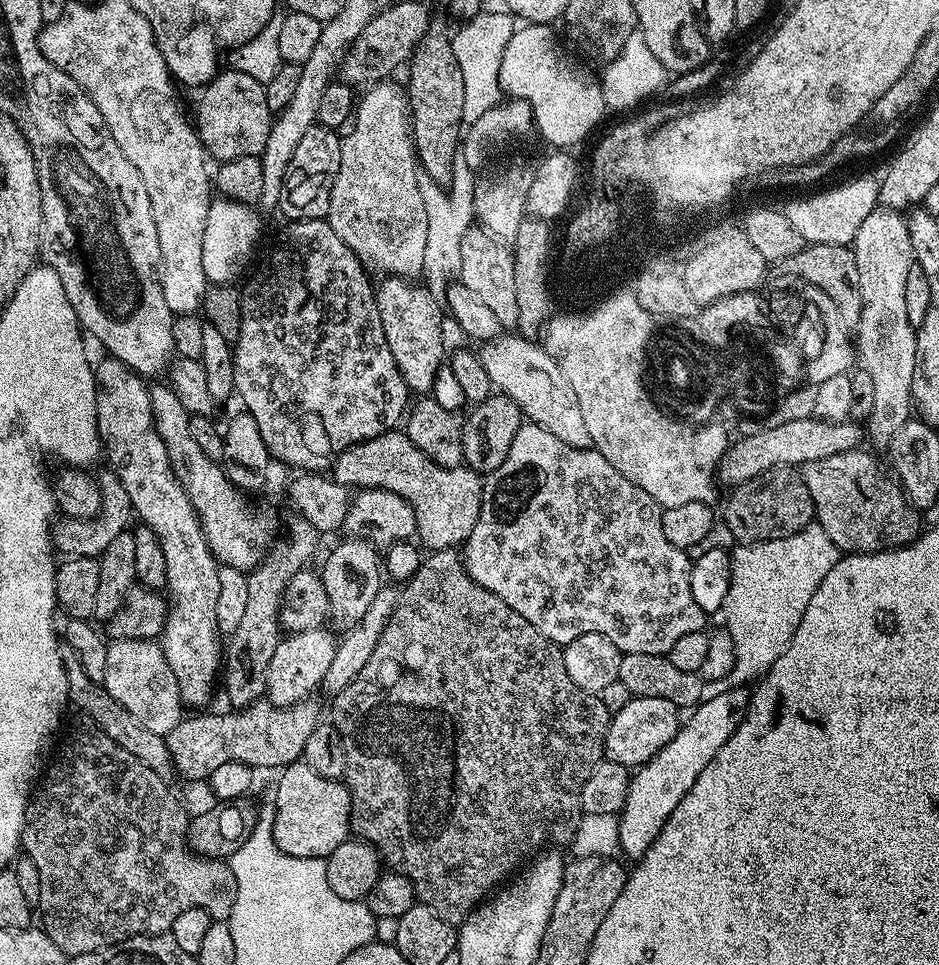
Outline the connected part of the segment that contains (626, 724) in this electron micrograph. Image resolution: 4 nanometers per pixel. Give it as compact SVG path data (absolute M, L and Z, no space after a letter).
M634 696L626 706L622 706L622 710L612 713L612 721L606 730L604 759L635 770L650 762L650 758L654 758L654 754L674 738L674 734L678 734L681 723L682 712L674 702L666 702L666 698Z

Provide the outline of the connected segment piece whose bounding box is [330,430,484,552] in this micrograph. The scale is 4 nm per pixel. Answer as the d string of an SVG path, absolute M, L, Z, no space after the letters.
M400 430L384 432L350 446L333 459L330 475L350 490L381 488L404 498L414 510L419 543L434 552L459 549L470 538L470 530L474 530L474 522L478 522L478 510L482 510L481 473L467 466L438 466Z

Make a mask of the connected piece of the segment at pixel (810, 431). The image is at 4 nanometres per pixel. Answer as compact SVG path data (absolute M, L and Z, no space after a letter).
M795 420L782 422L782 426L765 426L761 432L752 432L740 441L729 443L718 465L718 480L727 486L735 486L778 466L803 466L818 462L842 451L854 451L861 447L862 428L859 423L835 424L825 420Z

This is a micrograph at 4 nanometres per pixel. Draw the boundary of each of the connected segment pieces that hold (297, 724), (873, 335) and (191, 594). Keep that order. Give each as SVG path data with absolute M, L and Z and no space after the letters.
M261 698L248 708L212 712L209 716L192 714L189 720L188 717L181 718L178 726L164 737L175 775L204 782L214 770L218 770L218 766L226 766L226 762L246 764L253 770L283 770L287 764L303 757L306 738L310 738L317 724L321 723L320 708L314 701L307 698L283 708Z
M877 207L866 222L858 226L858 234L850 247L854 262L858 262L860 287L860 325L856 328L856 336L854 332L854 352L859 367L870 374L874 382L874 410L870 410L866 421L866 436L884 450L914 412L912 379L916 329L907 321L905 307L906 278L914 261L905 217L891 208Z
M105 355L105 360L96 360L94 371L96 373L96 425L100 431L100 438L103 447L106 449L106 460L110 463L111 471L115 472L117 478L123 482L126 494L130 494L130 502L135 519L141 525L150 530L154 530L154 534L158 534L158 542L162 542L162 554L166 558L166 596L170 601L168 609L168 617L164 623L164 630L158 637L160 648L164 651L166 662L170 662L170 670L174 670L174 678L178 682L178 690L180 691L181 701L185 705L188 704L192 710L200 710L204 703L212 696L212 687L217 687L218 677L222 672L222 633L216 629L216 611L218 610L218 570L221 565L218 563L216 555L210 550L210 546L206 542L206 538L202 534L202 526L198 522L198 514L194 510L194 506L190 506L190 498L186 498L186 490L182 490L182 486L178 482L178 478L174 478L174 470L170 466L170 454L166 454L166 442L162 442L162 438L156 429L154 422L154 414L152 413L152 394L149 385L145 383L141 377L137 376L131 368L127 368L121 360L117 360L115 356Z

